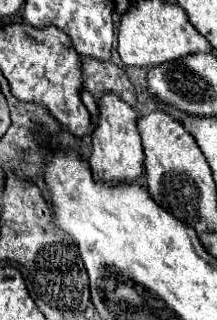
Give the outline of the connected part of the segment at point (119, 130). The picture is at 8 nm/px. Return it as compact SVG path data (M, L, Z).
M113 92L97 100L99 122L93 132L93 154L89 158L93 176L103 182L135 182L143 176L143 144L137 132L137 112Z

